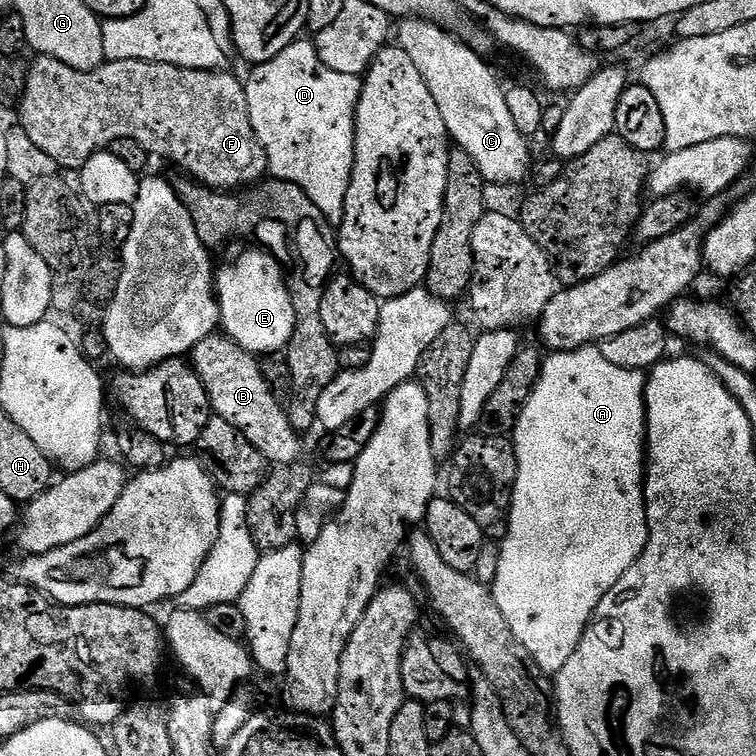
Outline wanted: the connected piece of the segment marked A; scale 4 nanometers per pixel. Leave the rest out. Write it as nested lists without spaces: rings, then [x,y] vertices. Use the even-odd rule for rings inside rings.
[[[596,346],[575,348],[572,352],[552,352],[545,359],[544,369],[540,372],[540,381],[536,384],[532,397],[526,402],[520,420],[516,423],[514,447],[516,449],[516,489],[512,495],[512,513],[508,515],[508,532],[504,536],[500,548],[500,561],[496,564],[496,581],[490,587],[498,602],[498,610],[506,614],[506,622],[510,622],[510,630],[514,630],[514,638],[530,650],[534,662],[542,671],[555,674],[570,662],[570,654],[578,650],[580,640],[589,624],[592,623],[596,608],[606,598],[606,594],[638,562],[642,550],[646,550],[648,541],[648,507],[644,501],[644,478],[646,475],[646,437],[648,435],[648,419],[644,405],[644,372],[626,370],[614,366],[603,357],[601,349]]]

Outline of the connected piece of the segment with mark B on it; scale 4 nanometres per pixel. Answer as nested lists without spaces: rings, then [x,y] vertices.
[[[223,334],[207,336],[190,353],[190,363],[198,374],[215,415],[236,426],[243,437],[268,459],[272,466],[292,466],[304,452],[301,433],[290,426],[285,405],[276,401],[264,372],[253,353]]]

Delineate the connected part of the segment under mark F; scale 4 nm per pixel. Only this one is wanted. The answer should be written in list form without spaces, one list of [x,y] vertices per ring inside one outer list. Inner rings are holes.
[[[37,55],[35,59],[36,61],[31,61],[26,78],[26,90],[18,105],[18,113],[20,112],[18,126],[22,130],[26,130],[30,142],[34,142],[34,146],[38,146],[38,150],[42,150],[42,154],[50,154],[50,158],[54,158],[57,169],[73,168],[73,170],[79,170],[95,152],[108,150],[116,139],[130,138],[134,139],[135,142],[140,142],[153,157],[161,156],[162,159],[177,164],[180,167],[179,171],[185,176],[191,176],[196,183],[205,184],[207,188],[216,188],[220,192],[243,190],[265,179],[268,172],[268,159],[262,146],[256,140],[254,126],[250,122],[250,106],[246,106],[245,81],[241,77],[239,80],[238,77],[231,76],[228,72],[220,72],[221,70],[194,70],[193,68],[170,66],[162,62],[146,62],[145,60],[110,60],[100,68],[83,72],[82,70],[74,70],[74,66],[66,66],[66,62],[58,62],[58,58]]]

